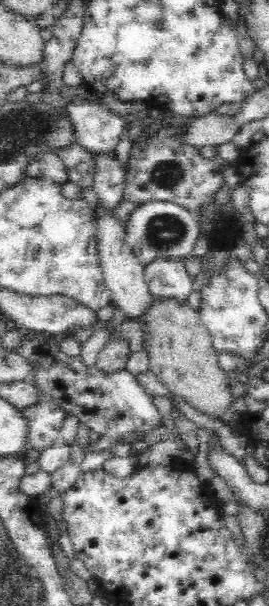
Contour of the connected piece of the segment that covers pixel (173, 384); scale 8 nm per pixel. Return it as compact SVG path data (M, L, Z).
M159 301L151 305L151 311L147 311L147 315L143 315L141 321L144 323L144 349L147 350L149 356L150 370L158 377L158 380L173 395L183 397L186 403L191 405L193 409L208 415L214 420L221 417L234 400L227 372L223 371L218 365L218 352L213 347L212 337L209 330L203 325L199 313L189 305L180 305L177 301Z

